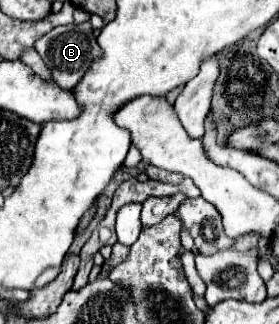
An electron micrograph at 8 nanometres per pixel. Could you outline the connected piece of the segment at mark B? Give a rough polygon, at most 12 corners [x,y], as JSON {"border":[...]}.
{"border":[[90,22],[58,26],[34,48],[60,88],[100,54]]}

